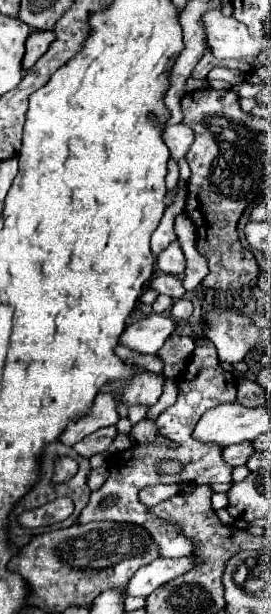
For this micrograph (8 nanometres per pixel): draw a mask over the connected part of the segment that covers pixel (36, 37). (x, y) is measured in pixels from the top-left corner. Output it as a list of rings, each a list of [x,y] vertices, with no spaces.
[[[42,31],[42,33],[30,33],[28,41],[26,41],[26,55],[24,55],[24,69],[30,69],[50,47],[50,43],[54,41],[54,31]]]

